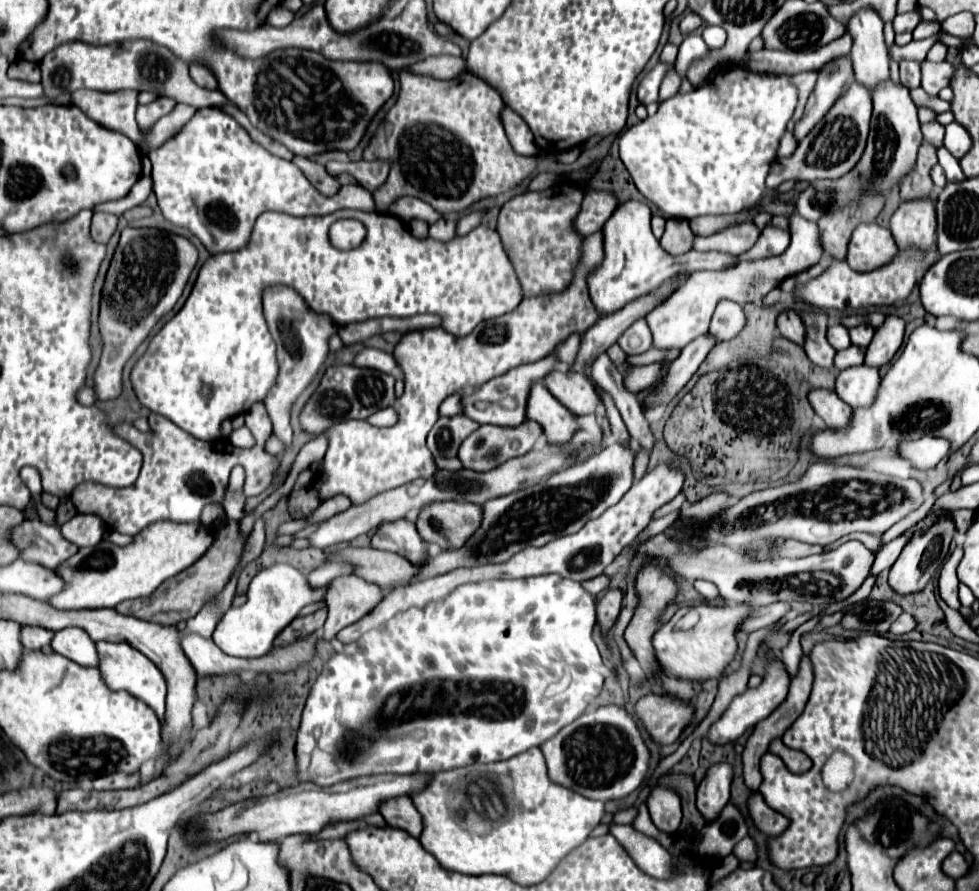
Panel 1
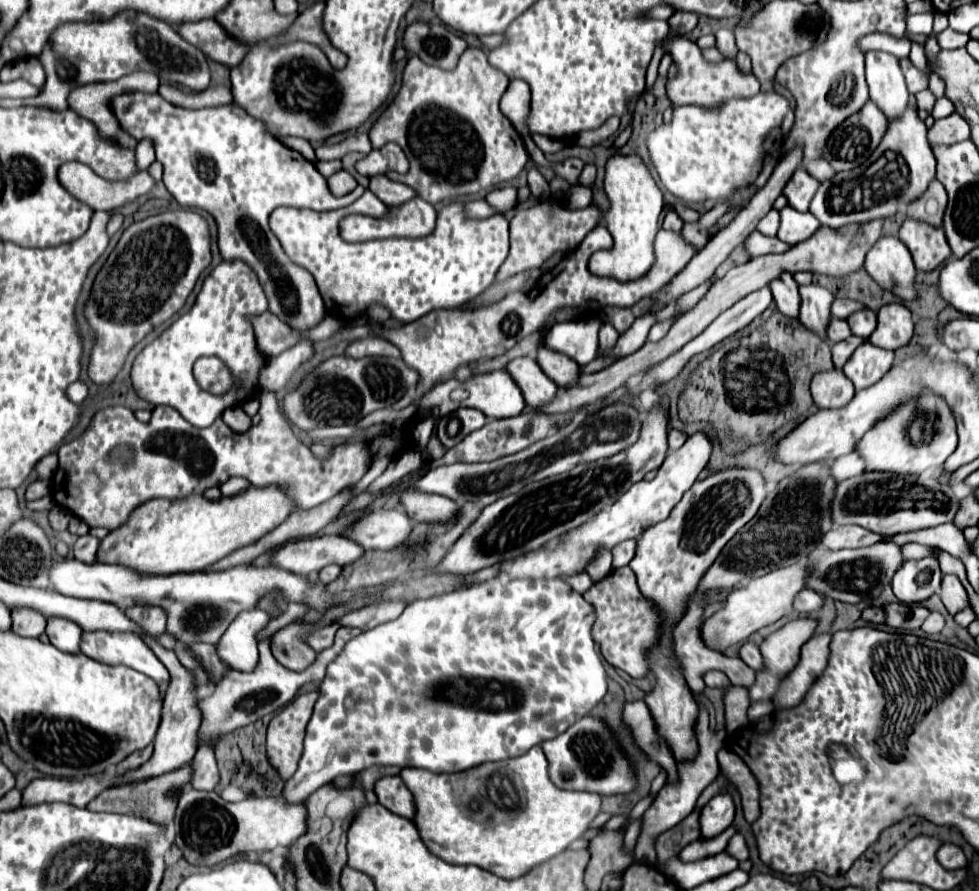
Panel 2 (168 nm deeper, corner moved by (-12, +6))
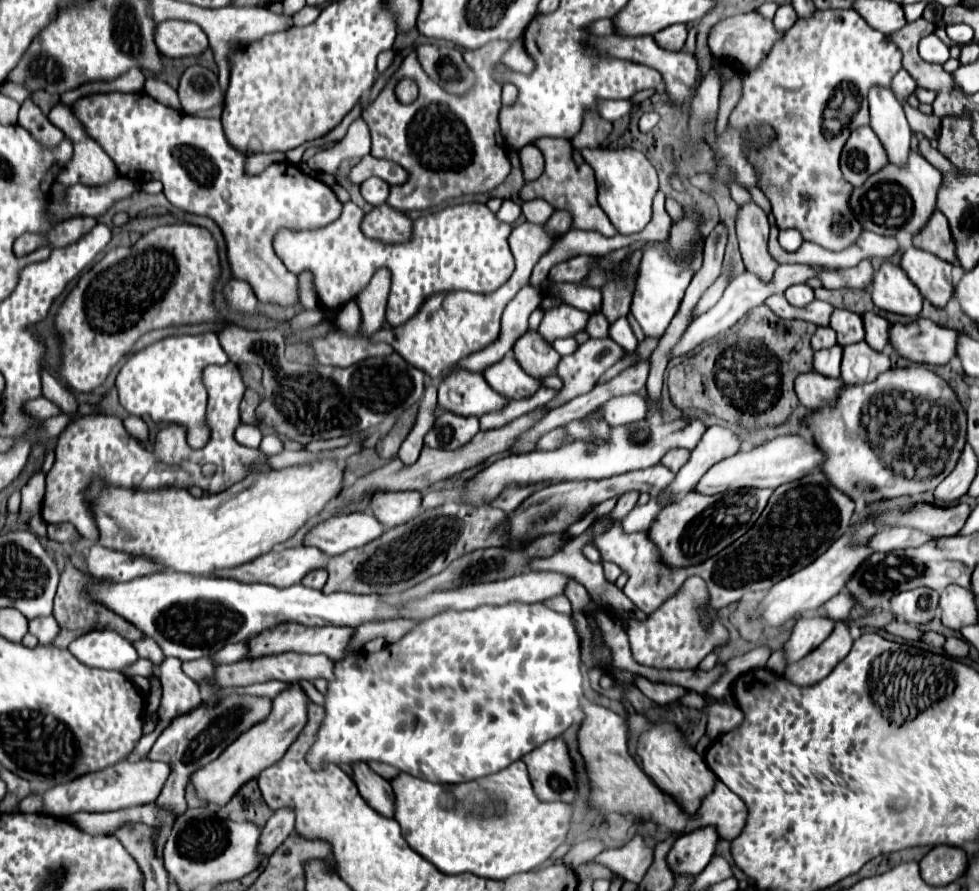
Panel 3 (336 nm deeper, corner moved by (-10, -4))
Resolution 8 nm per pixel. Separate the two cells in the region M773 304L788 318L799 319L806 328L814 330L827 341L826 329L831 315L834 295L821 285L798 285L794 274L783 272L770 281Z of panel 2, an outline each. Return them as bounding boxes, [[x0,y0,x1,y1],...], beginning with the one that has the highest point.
[[768,272,800,319],[798,285,834,341]]

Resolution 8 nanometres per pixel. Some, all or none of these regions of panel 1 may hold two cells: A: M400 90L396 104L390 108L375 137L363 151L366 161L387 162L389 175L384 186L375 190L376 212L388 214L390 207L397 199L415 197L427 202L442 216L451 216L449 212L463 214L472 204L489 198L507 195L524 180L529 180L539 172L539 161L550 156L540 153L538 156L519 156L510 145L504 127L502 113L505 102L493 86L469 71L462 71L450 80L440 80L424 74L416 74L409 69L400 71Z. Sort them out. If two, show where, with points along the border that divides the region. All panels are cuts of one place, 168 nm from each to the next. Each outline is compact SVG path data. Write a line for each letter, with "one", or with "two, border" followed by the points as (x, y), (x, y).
A: one

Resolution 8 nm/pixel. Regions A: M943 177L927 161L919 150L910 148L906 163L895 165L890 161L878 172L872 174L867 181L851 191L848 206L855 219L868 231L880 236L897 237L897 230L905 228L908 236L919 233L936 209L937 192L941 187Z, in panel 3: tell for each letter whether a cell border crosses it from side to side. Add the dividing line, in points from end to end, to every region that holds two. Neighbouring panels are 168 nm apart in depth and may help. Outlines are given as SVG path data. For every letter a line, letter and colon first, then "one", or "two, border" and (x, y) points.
A: one

